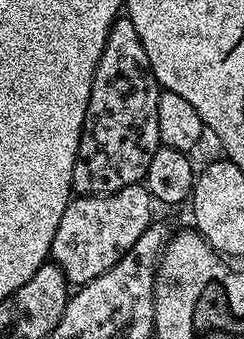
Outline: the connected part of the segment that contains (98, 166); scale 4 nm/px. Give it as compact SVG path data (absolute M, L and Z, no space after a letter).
M117 18L110 26L110 34L106 38L102 58L98 58L90 86L90 102L86 106L86 118L72 175L72 191L76 196L109 196L143 181L150 158L154 158L162 146L158 134L158 98L161 91L152 73L150 58L146 58L146 50L142 50L142 38L138 38L138 30L134 30L134 22Z

